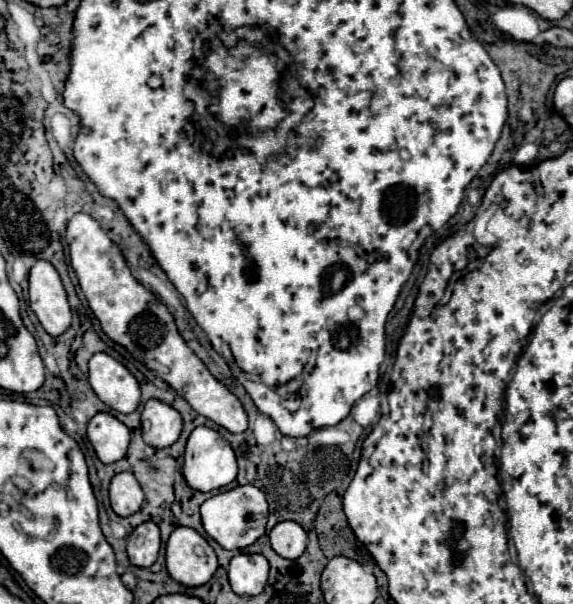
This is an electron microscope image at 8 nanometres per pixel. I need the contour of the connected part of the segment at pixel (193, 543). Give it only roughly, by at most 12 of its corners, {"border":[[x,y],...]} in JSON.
{"border":[[191,528],[173,530],[165,566],[195,588],[211,580],[217,556]]}

